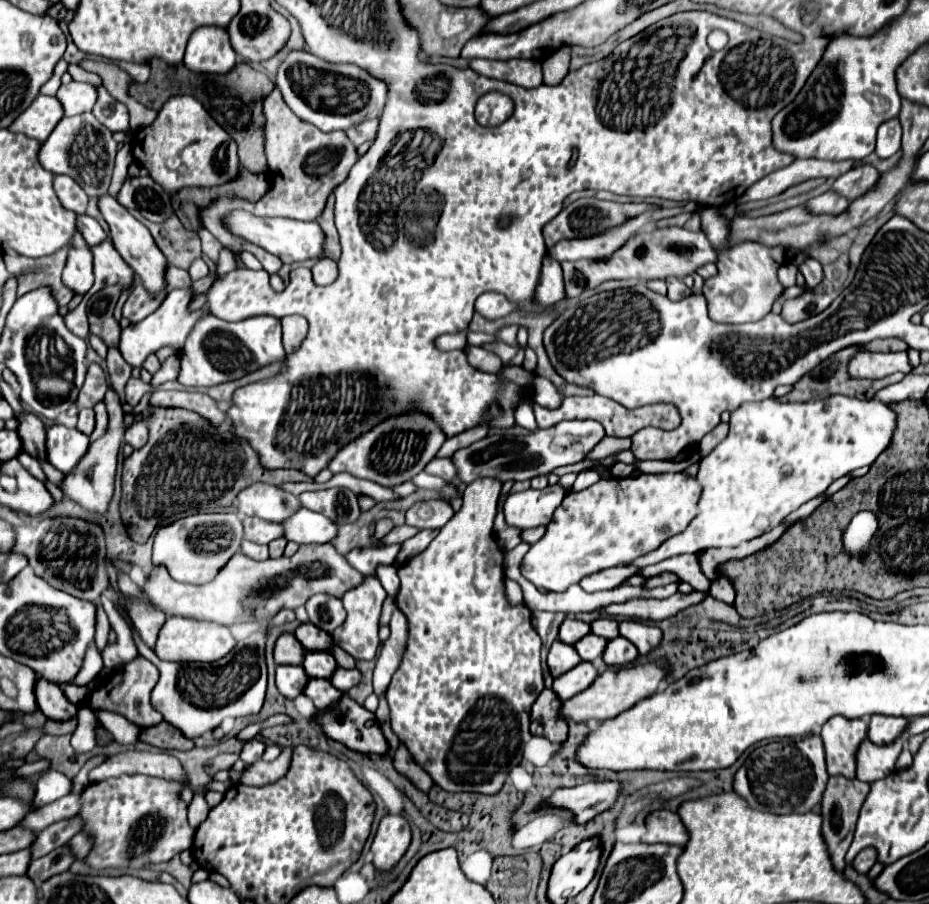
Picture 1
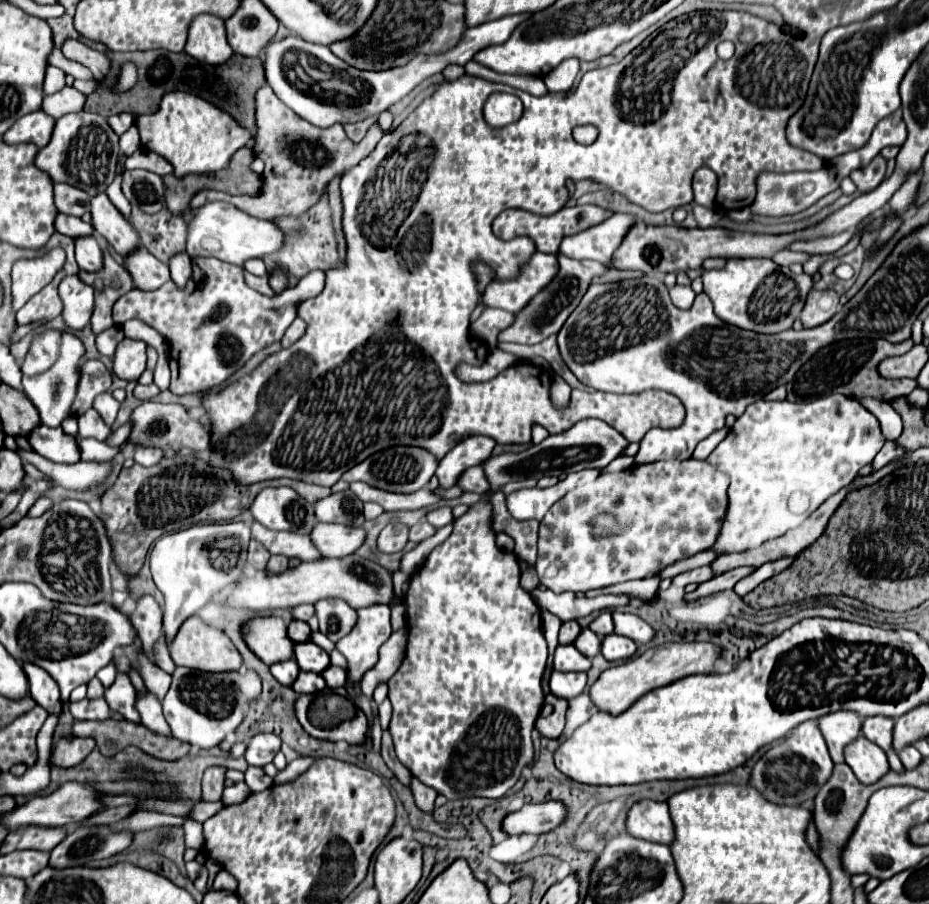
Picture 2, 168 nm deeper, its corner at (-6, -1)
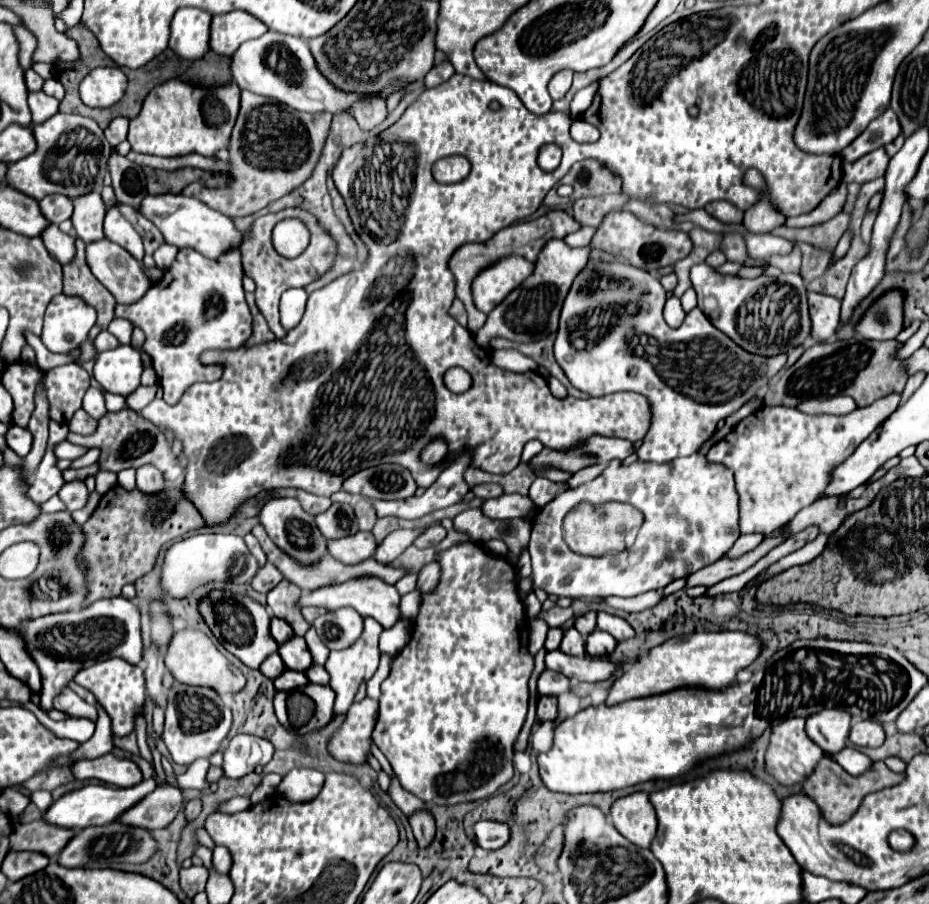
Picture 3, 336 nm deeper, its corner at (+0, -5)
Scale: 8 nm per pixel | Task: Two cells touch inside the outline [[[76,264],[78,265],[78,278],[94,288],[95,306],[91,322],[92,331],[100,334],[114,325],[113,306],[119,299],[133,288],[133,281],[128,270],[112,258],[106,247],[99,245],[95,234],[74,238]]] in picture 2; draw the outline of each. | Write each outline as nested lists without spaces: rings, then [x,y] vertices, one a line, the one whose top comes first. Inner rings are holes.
[[[95,234],[74,238],[76,264],[79,270],[99,271],[103,265],[103,255]]]
[[[101,247],[103,265],[101,270],[78,271],[78,278],[94,288],[95,306],[91,322],[92,331],[100,334],[114,325],[113,306],[133,288],[133,281],[128,270],[112,258],[106,247]]]

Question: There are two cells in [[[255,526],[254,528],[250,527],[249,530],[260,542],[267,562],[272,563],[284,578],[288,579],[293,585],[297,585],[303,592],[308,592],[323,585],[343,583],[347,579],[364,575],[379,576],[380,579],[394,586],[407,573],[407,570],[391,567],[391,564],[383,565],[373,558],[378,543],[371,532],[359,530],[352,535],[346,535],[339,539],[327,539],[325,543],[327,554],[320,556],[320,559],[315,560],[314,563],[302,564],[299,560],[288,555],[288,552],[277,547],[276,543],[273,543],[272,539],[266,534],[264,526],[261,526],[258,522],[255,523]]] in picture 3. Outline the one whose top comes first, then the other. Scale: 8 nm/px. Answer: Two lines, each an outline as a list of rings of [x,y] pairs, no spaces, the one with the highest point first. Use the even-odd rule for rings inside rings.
[[[258,522],[255,523],[255,526],[256,527],[254,528],[250,527],[249,530],[252,532],[252,535],[256,537],[256,540],[260,542],[260,546],[266,555],[267,562],[272,563],[272,565],[282,573],[284,578],[288,579],[293,585],[297,585],[303,592],[308,592],[309,590],[322,587],[323,585],[343,583],[343,581],[347,579],[353,579],[354,577],[364,575],[379,576],[380,579],[383,579],[386,583],[394,586],[394,584],[407,573],[407,570],[391,567],[391,564],[383,565],[382,563],[378,563],[374,558],[365,559],[365,561],[362,561],[361,563],[344,564],[337,561],[337,559],[333,559],[330,554],[320,556],[320,559],[315,560],[314,563],[302,564],[299,560],[288,555],[288,552],[282,551],[280,547],[277,547],[276,543],[273,543],[272,539],[266,534],[264,526],[261,526]]]
[[[359,530],[339,539],[327,539],[327,554],[340,563],[361,563],[365,559],[373,558],[378,544],[374,537],[371,532]]]

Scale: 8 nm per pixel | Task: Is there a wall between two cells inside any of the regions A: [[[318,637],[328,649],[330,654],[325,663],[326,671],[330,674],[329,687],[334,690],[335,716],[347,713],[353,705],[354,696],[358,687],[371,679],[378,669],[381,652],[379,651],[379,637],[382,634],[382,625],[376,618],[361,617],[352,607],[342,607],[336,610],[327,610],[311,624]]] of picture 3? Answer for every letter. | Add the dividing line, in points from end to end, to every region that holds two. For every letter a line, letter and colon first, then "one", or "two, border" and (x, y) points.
A: two, border (363, 617), (362, 629), (355, 640), (347, 647), (330, 650)

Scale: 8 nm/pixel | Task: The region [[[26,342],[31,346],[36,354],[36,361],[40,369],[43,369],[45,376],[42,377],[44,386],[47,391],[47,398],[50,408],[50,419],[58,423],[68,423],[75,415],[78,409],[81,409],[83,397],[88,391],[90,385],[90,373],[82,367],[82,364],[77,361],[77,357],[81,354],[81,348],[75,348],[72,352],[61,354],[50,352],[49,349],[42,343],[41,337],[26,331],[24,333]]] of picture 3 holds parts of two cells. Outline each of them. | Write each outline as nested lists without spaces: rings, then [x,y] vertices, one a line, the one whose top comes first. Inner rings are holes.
[[[26,331],[24,334],[27,344],[33,348],[36,354],[38,366],[40,369],[43,369],[44,372],[60,365],[74,363],[77,361],[77,357],[81,354],[81,348],[75,348],[72,352],[66,354],[50,352],[42,343],[41,337],[38,337],[29,331]]]
[[[78,361],[54,367],[42,377],[47,391],[50,419],[68,423],[78,409],[90,385],[90,373]]]

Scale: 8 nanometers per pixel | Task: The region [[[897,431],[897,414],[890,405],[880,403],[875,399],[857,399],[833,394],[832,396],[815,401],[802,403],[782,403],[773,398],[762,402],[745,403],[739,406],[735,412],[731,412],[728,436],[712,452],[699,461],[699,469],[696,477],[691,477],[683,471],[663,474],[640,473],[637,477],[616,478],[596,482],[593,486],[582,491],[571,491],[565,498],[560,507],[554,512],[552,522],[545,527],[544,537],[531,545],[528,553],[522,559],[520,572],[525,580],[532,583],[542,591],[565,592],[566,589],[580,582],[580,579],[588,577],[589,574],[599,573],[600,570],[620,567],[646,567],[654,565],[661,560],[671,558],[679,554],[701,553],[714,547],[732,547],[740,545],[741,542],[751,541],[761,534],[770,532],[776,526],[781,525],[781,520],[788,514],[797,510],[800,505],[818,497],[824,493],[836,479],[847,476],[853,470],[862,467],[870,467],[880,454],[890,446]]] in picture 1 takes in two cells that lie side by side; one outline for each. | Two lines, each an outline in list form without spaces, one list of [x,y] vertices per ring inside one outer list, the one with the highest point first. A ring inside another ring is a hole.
[[[833,394],[828,398],[802,403],[782,403],[777,402],[773,398],[769,398],[762,402],[741,404],[739,409],[735,412],[731,412],[728,436],[726,436],[718,446],[712,449],[712,452],[710,452],[708,456],[699,461],[699,469],[695,478],[696,481],[700,483],[702,491],[700,493],[699,502],[697,503],[698,513],[696,513],[696,517],[688,523],[688,526],[686,526],[682,532],[674,534],[671,538],[667,538],[667,541],[665,541],[663,545],[658,546],[658,548],[652,551],[648,551],[648,553],[643,554],[643,557],[638,557],[635,561],[625,563],[625,566],[646,567],[679,554],[695,555],[695,553],[701,553],[709,548],[732,547],[740,545],[740,543],[744,541],[751,541],[761,534],[770,532],[770,530],[776,528],[776,526],[781,525],[781,520],[794,510],[797,510],[800,505],[824,493],[827,490],[826,488],[828,488],[832,482],[836,481],[836,479],[841,476],[847,476],[849,473],[852,473],[853,470],[862,467],[870,467],[870,465],[876,461],[876,458],[878,458],[880,454],[883,454],[884,450],[890,446],[893,437],[896,436],[896,431],[897,414],[895,410],[892,410],[890,405],[880,403],[880,401],[876,401],[875,399],[857,399],[841,394]]]
[[[683,471],[663,474],[646,474],[640,473],[637,477],[629,478],[616,478],[613,477],[610,480],[602,480],[596,482],[593,486],[586,488],[582,491],[571,491],[565,498],[560,507],[554,512],[552,522],[549,522],[548,526],[545,527],[544,537],[540,538],[538,542],[531,545],[528,553],[522,559],[520,566],[520,572],[524,576],[525,580],[532,583],[536,588],[542,591],[554,591],[554,592],[565,592],[566,589],[580,582],[580,579],[588,577],[589,574],[599,573],[600,570],[611,569],[612,567],[620,567],[630,561],[635,561],[638,557],[643,557],[643,554],[652,551],[658,546],[663,545],[667,538],[671,538],[674,534],[682,532],[688,523],[696,517],[697,503],[700,499],[700,493],[702,491],[701,485],[696,481],[695,477],[691,477],[689,474],[685,474]]]

